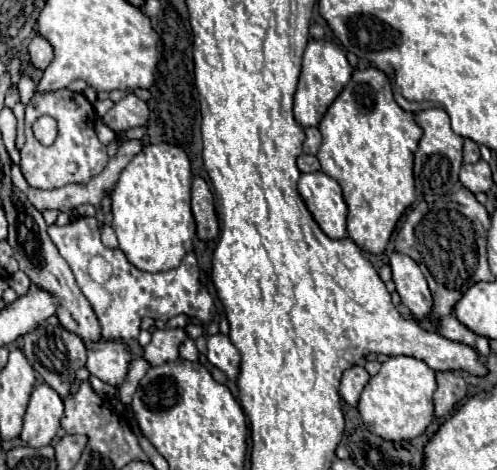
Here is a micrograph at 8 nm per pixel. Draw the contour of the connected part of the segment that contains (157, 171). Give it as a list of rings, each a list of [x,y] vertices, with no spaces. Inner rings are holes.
[[[157,143],[147,145],[125,171],[119,175],[115,193],[113,193],[113,231],[119,239],[119,247],[127,259],[141,271],[167,271],[179,267],[185,253],[193,251],[195,237],[195,219],[191,213],[191,165],[189,157],[181,147]]]

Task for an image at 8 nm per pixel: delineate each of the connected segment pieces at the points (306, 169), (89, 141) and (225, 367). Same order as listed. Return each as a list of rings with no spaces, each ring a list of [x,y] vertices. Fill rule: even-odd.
[[[303,153],[303,155],[297,159],[297,167],[299,167],[301,173],[313,173],[313,171],[319,171],[319,161],[317,161],[315,155],[305,155],[305,153]]]
[[[59,89],[47,95],[35,93],[25,109],[25,137],[25,145],[19,149],[21,171],[27,183],[37,189],[57,189],[65,187],[67,183],[89,183],[95,175],[103,173],[109,163],[107,147],[97,139],[93,129],[93,105],[83,93],[73,93],[67,89]],[[41,115],[53,117],[59,127],[57,139],[49,147],[41,145],[31,129]]]
[[[211,335],[207,339],[207,359],[221,369],[227,379],[237,381],[239,377],[239,365],[241,365],[241,355],[235,349],[235,345],[229,341],[229,337],[225,335]]]

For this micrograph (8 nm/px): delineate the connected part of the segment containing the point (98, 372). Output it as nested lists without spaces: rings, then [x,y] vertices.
[[[95,341],[87,347],[87,369],[101,381],[121,387],[127,379],[133,355],[131,349],[119,341]]]

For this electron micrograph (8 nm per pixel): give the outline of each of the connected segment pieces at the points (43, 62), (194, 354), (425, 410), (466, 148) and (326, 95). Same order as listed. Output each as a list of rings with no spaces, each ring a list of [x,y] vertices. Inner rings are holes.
[[[35,35],[33,41],[29,43],[29,55],[31,55],[31,63],[39,69],[47,69],[53,61],[53,47],[51,43],[41,37],[41,35]]]
[[[187,339],[187,341],[179,347],[179,357],[181,357],[181,359],[187,359],[187,361],[197,361],[199,351],[197,351],[197,347],[195,347],[195,343],[193,343],[191,339]]]
[[[389,357],[381,371],[371,377],[359,399],[359,413],[367,429],[387,441],[411,441],[423,435],[433,421],[435,371],[415,357]]]
[[[465,139],[465,143],[463,143],[463,163],[477,163],[479,159],[481,159],[479,145],[471,139]]]
[[[311,39],[303,53],[303,67],[301,67],[299,85],[297,85],[297,93],[295,93],[295,107],[293,107],[295,119],[303,127],[311,127],[311,125],[317,127],[319,119],[325,115],[327,107],[335,101],[339,91],[343,91],[343,87],[349,83],[351,73],[353,73],[351,63],[347,61],[345,53],[333,41]]]

